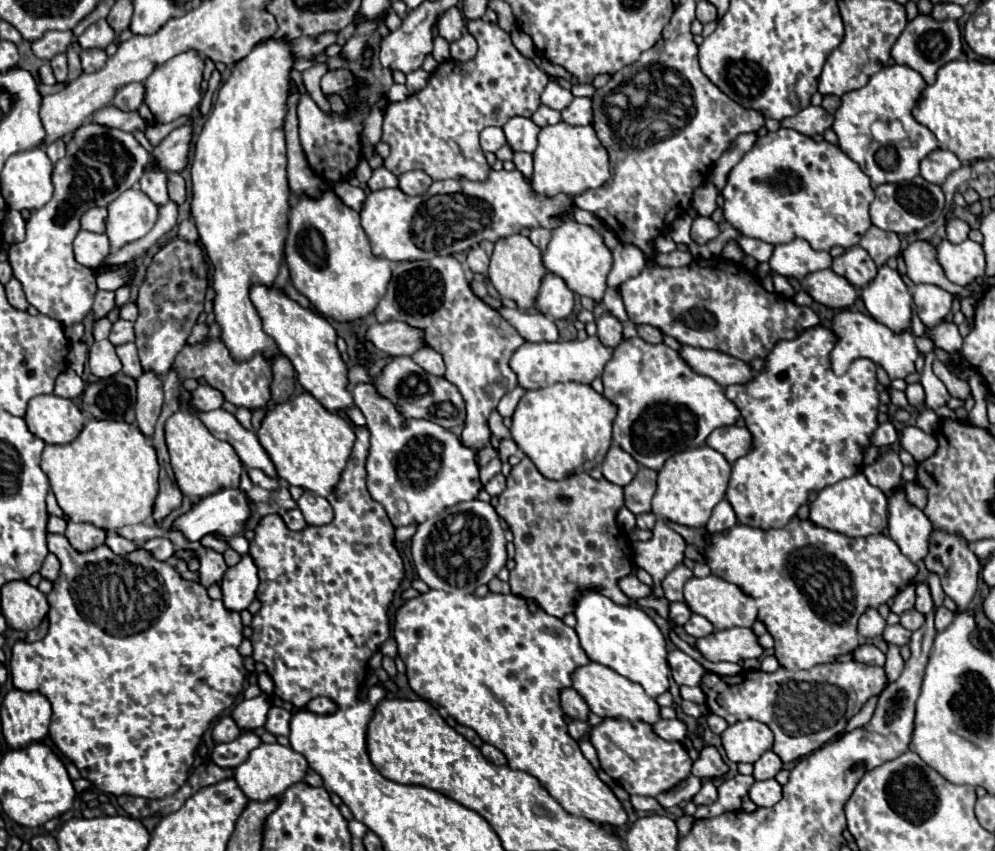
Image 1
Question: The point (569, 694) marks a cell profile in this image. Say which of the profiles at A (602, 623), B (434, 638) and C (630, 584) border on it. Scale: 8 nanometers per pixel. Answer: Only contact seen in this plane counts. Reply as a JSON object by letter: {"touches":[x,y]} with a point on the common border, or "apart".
{"A":"apart","B":{"touches":[560,702]},"C":"apart"}

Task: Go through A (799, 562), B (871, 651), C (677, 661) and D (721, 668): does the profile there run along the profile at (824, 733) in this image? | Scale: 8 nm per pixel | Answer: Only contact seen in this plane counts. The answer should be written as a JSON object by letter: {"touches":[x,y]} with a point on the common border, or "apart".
{"A":{"touches":[806,669]},"B":{"touches":[867,663]},"C":{"touches":[702,678]},"D":{"touches":[724,675]}}

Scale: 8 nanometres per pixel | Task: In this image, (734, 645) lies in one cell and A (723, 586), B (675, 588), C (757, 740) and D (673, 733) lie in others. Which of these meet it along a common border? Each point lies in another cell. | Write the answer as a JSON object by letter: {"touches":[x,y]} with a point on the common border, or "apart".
{"A":{"touches":[734,627]},"B":"apart","C":"apart","D":"apart"}

